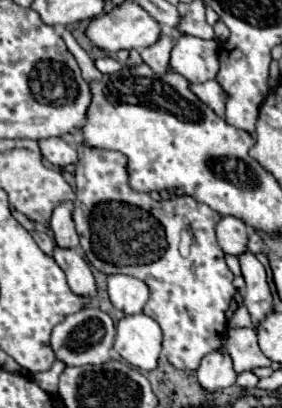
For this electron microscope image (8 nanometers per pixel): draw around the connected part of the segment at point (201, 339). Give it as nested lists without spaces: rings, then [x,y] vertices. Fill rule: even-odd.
[[[78,145],[78,157],[72,217],[86,259],[106,275],[126,273],[142,279],[150,287],[144,313],[162,329],[162,353],[176,369],[196,371],[200,359],[224,343],[226,309],[236,291],[232,285],[234,275],[216,241],[214,227],[220,221],[220,213],[194,201],[194,197],[178,195],[154,201],[148,193],[130,189],[126,157],[122,153]],[[182,229],[192,233],[192,247],[186,257],[178,251]]]

